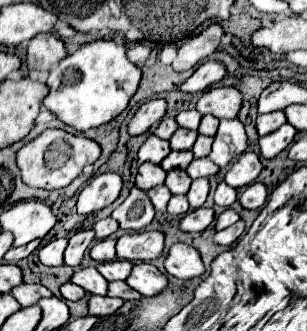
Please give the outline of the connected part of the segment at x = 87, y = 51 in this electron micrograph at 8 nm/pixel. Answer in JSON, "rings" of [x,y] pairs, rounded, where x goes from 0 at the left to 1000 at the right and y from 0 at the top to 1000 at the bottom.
{"rings":[[[303,121],[212,169],[160,211],[160,284],[140,320],[238,393],[290,393],[381,356],[446,278],[459,211],[414,175],[414,139],[388,121]]]}

